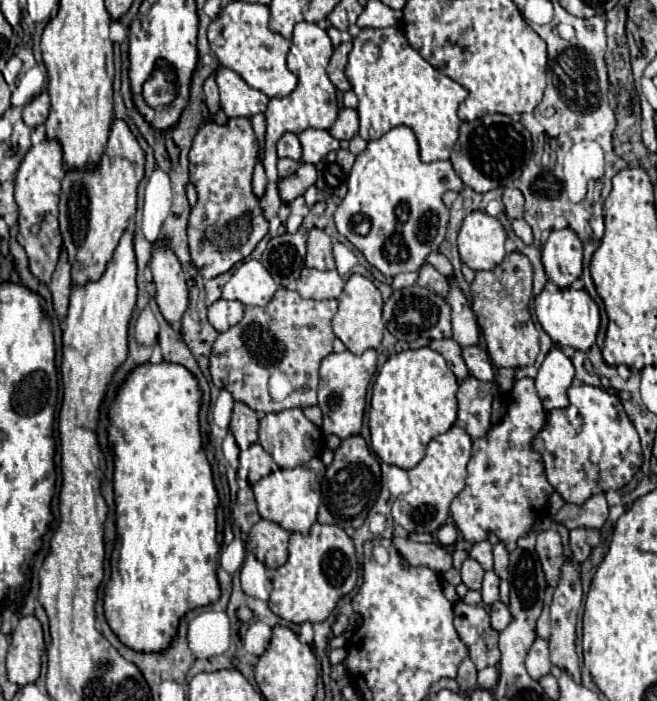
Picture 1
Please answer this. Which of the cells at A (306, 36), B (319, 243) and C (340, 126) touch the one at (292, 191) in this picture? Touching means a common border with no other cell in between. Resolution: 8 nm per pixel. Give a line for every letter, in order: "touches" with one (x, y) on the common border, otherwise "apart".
A: touches (277, 191)
B: apart
C: apart

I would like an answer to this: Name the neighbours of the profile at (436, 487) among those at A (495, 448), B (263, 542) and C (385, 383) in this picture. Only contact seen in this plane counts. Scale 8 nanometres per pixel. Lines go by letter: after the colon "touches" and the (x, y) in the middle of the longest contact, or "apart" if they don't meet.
A: touches (464, 481)
B: apart
C: touches (428, 444)

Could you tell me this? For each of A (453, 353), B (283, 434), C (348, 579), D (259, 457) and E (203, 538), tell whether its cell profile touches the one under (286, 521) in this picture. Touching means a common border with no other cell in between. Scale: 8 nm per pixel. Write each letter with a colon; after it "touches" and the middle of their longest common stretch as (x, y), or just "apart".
A: apart
B: touches (296, 466)
C: touches (306, 532)
D: touches (263, 477)
E: apart

